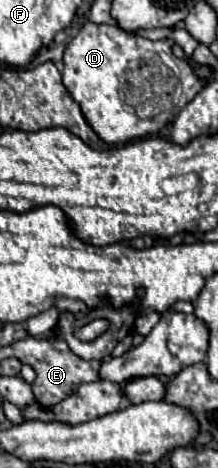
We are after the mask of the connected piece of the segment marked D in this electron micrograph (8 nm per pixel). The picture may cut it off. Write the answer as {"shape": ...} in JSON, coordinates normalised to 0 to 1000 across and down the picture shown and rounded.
{"shape":[[[394,47],[349,81],[294,107],[294,150],[284,171],[321,205],[358,218],[394,261],[422,278],[486,303],[486,308],[578,308],[661,291],[706,291],[743,278],[743,265],[706,256],[642,256],[624,244],[587,244],[560,231],[560,214],[541,201],[550,171],[541,162],[569,158],[578,137],[615,124],[642,124],[670,107],[752,107],[789,115],[789,85],[670,85],[569,68],[541,56],[495,51],[431,51]]]}

